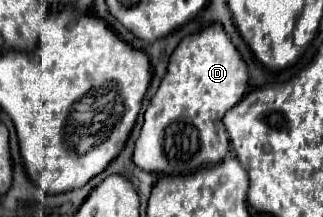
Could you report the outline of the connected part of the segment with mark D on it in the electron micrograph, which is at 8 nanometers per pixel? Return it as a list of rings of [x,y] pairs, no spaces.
[[[214,23],[198,33],[186,35],[174,49],[168,71],[156,95],[150,99],[150,107],[144,113],[144,125],[140,129],[140,137],[134,147],[132,161],[148,173],[164,173],[164,175],[192,173],[204,165],[220,163],[228,155],[228,145],[230,145],[222,117],[246,93],[248,93],[248,67],[240,59],[240,53],[232,45],[222,25]]]

